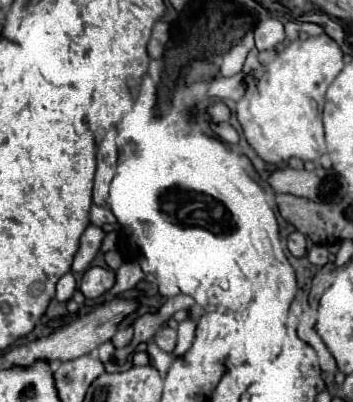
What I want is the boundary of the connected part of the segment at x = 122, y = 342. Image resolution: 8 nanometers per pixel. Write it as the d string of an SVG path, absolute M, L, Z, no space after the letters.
M131 325L125 327L125 329L117 329L117 333L115 333L115 347L125 347L125 345L131 343L131 339L133 339L133 327Z

